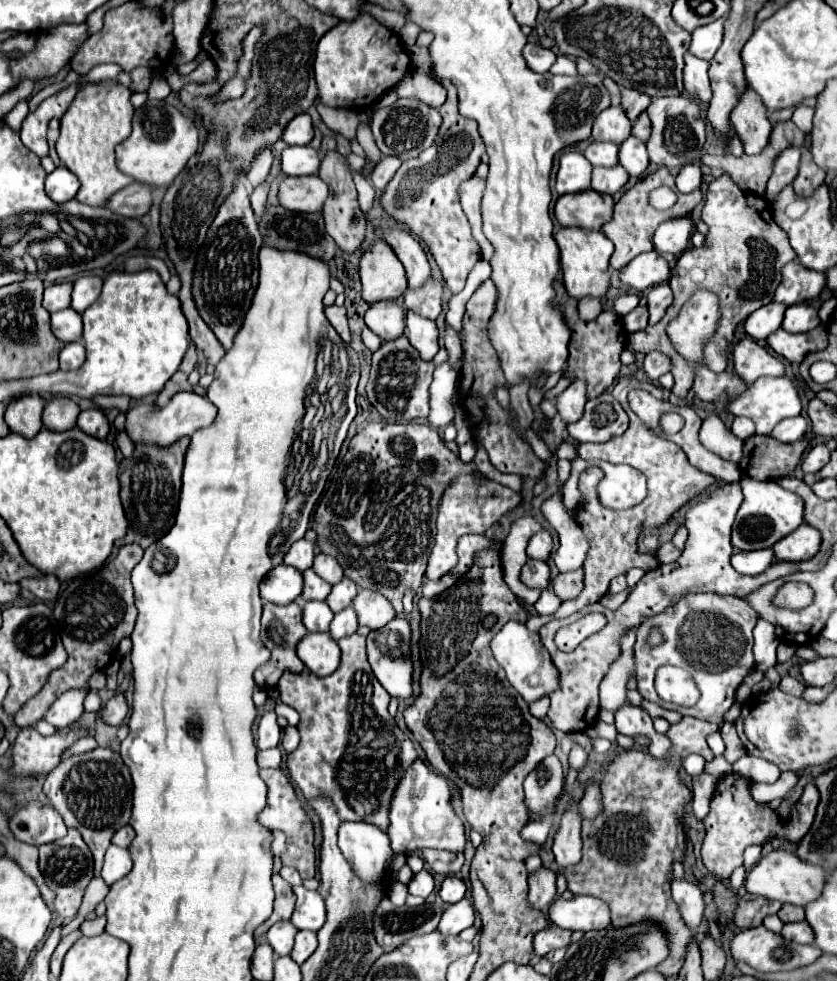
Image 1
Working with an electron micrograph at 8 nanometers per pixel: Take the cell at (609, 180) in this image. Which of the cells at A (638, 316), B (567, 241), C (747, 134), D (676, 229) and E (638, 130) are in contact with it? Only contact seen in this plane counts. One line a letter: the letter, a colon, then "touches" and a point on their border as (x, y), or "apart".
A: apart
B: apart
C: apart
D: apart
E: apart

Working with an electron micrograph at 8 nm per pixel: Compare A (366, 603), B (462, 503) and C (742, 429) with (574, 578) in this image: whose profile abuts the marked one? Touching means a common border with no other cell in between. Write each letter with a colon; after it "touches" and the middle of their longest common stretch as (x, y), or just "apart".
A: apart
B: apart
C: apart

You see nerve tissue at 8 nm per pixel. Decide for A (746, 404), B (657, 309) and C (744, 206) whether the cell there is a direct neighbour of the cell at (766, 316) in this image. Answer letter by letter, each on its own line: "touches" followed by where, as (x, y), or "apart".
A: apart
B: apart
C: touches (755, 310)

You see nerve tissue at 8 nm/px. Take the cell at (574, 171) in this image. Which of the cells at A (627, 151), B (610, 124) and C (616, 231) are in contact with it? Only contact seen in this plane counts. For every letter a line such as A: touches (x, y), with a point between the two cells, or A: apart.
A: apart
B: apart
C: apart

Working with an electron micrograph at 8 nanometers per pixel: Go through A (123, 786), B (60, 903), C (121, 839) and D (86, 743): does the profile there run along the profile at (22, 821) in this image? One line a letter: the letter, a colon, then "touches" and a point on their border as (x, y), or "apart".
A: touches (59, 814)
B: touches (55, 840)
C: apart
D: apart

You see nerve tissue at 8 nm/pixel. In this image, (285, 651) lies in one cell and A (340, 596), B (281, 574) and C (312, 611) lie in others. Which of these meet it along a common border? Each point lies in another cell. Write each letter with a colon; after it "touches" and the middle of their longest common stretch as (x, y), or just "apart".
A: apart
B: touches (280, 604)
C: touches (301, 618)

